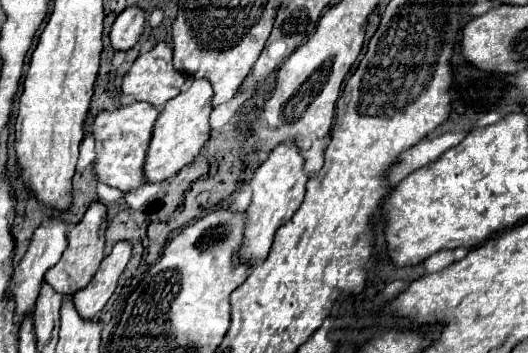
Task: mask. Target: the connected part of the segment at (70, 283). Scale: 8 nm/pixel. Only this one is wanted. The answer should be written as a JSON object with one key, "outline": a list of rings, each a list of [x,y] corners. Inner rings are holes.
{"outline":[[[92,203],[84,215],[84,221],[80,221],[68,233],[68,237],[66,237],[68,247],[66,247],[60,263],[56,263],[56,267],[52,267],[44,277],[44,281],[48,281],[48,285],[56,293],[70,297],[76,291],[84,289],[92,281],[92,277],[98,271],[98,265],[104,257],[104,231],[106,231],[106,207],[102,203]]]}

